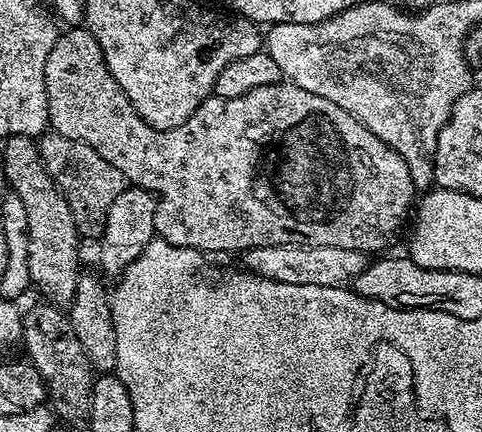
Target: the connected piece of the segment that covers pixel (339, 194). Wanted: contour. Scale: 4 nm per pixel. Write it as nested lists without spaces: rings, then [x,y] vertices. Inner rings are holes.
[[[73,26],[62,31],[57,37],[55,46],[51,46],[51,54],[47,54],[45,67],[45,93],[47,94],[48,127],[68,140],[82,140],[99,158],[107,158],[119,174],[123,174],[132,187],[145,188],[159,198],[159,207],[155,210],[154,233],[160,239],[171,242],[171,246],[194,248],[196,252],[238,252],[244,254],[250,248],[259,246],[279,246],[280,244],[298,244],[299,246],[339,246],[339,250],[359,250],[377,254],[380,248],[389,244],[389,239],[401,228],[411,212],[415,200],[415,189],[407,166],[401,158],[378,136],[369,133],[358,120],[347,110],[335,106],[335,102],[327,102],[327,98],[319,98],[319,94],[311,94],[311,90],[303,90],[299,86],[282,82],[271,86],[259,86],[239,98],[219,98],[211,95],[183,122],[174,128],[152,128],[145,119],[131,106],[127,94],[115,82],[115,78],[107,70],[103,50],[99,50],[99,42],[84,26]]]

